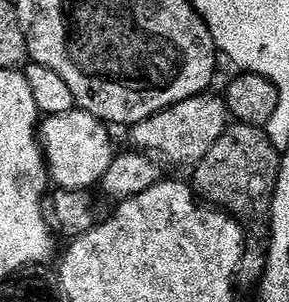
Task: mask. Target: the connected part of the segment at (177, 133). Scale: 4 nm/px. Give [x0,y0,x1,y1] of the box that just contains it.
[132,92,232,164]

